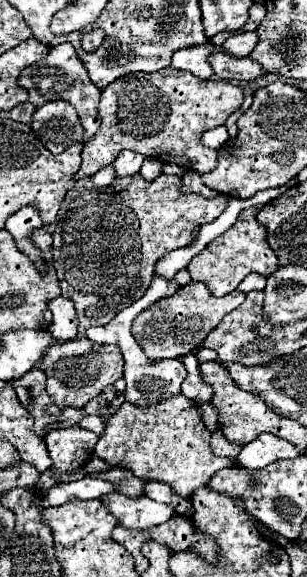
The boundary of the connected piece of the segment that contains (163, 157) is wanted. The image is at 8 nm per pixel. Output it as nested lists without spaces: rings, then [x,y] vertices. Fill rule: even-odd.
[[[171,67],[155,73],[125,75],[101,91],[101,127],[97,135],[83,143],[83,163],[73,179],[79,181],[95,175],[95,171],[107,167],[123,149],[163,163],[175,163],[189,171],[207,173],[215,169],[217,151],[203,147],[199,137],[203,131],[223,125],[241,103],[241,87],[223,79],[199,79],[187,71],[175,71]]]

